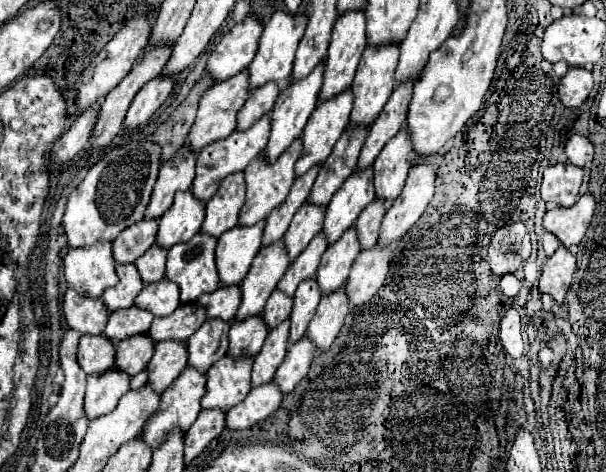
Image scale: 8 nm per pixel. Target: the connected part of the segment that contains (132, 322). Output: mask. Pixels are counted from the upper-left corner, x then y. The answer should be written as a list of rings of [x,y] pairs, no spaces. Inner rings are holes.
[[[130,306],[124,310],[114,310],[108,318],[108,326],[104,334],[114,342],[122,342],[124,338],[130,338],[134,334],[144,334],[150,328],[154,314],[148,310],[142,310],[138,306]]]

